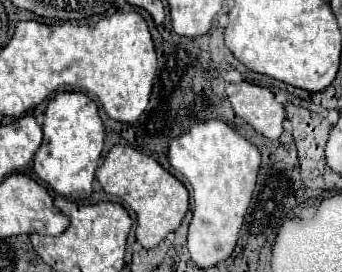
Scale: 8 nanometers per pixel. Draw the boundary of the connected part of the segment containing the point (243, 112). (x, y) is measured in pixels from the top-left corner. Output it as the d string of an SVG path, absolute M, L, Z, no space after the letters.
M229 83L225 87L227 99L237 117L249 123L257 133L267 139L277 139L283 133L285 109L273 97L273 93L259 85Z

